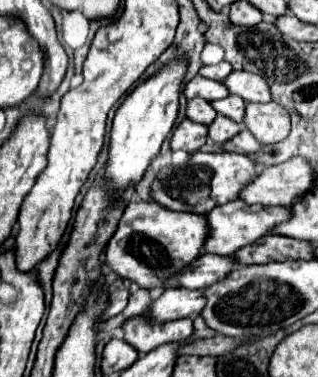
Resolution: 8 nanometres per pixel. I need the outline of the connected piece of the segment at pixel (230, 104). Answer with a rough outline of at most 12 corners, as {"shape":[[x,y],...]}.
{"shape":[[226,96],[212,102],[214,110],[234,122],[244,118],[244,100]]}

